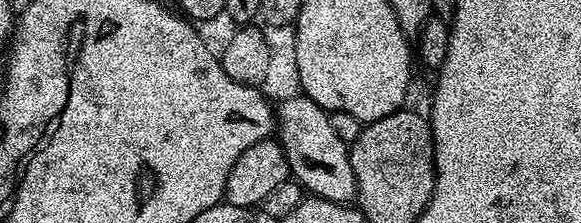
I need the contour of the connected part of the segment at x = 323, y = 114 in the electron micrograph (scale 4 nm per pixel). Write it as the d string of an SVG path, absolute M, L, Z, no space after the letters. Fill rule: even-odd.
M302 93L296 95L296 99L287 99L277 107L277 139L283 144L291 175L316 199L350 204L356 193L349 145L337 137L331 116L321 105Z

